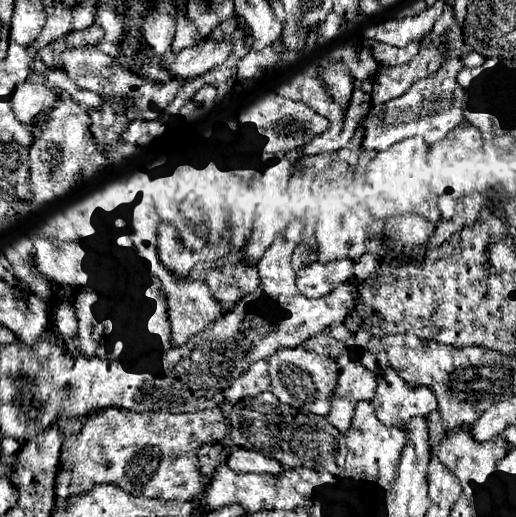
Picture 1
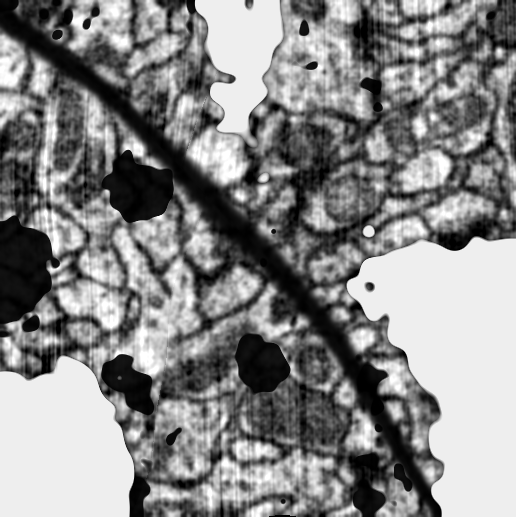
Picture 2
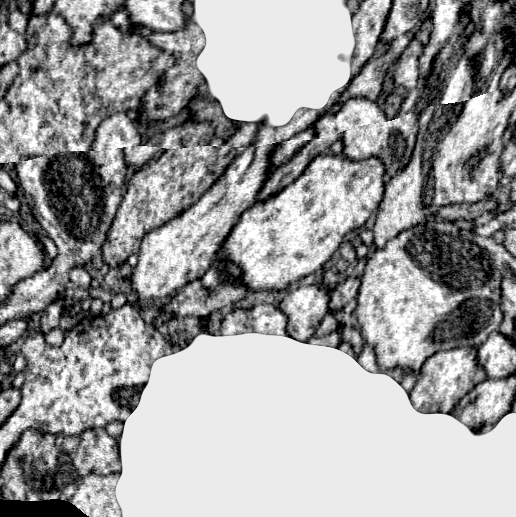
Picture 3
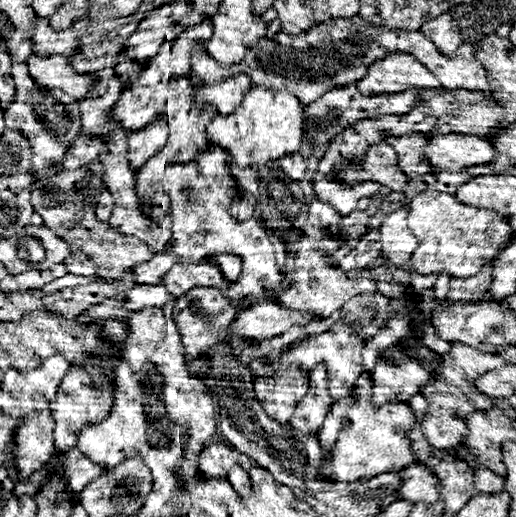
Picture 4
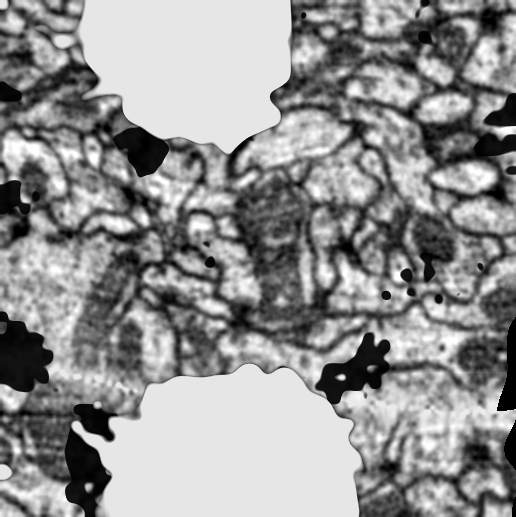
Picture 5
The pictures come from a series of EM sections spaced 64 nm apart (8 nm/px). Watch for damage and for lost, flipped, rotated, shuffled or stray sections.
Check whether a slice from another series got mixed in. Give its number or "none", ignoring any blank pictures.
3

